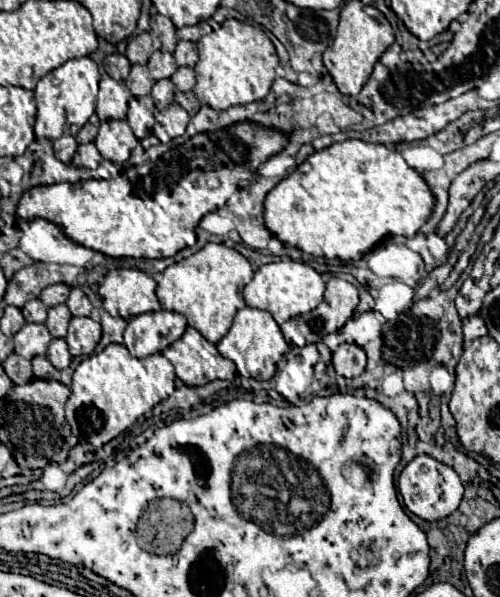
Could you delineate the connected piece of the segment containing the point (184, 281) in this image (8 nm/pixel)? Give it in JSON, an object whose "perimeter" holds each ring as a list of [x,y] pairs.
{"perimeter":[[[207,243],[195,255],[173,263],[161,273],[157,283],[157,299],[161,301],[163,309],[181,313],[191,327],[199,329],[199,333],[207,337],[207,341],[217,343],[229,331],[235,313],[245,307],[243,287],[251,279],[253,269],[239,251],[225,245]]]}

